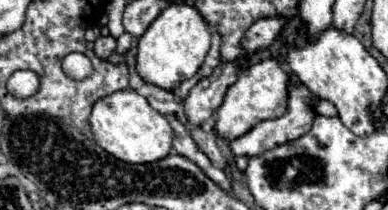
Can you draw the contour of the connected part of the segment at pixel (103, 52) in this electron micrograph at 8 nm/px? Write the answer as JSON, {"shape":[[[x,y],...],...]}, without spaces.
{"shape":[[[100,36],[100,38],[94,42],[94,52],[96,52],[98,58],[106,60],[110,54],[116,52],[116,40],[114,40],[112,36],[106,36],[106,38]]]}

